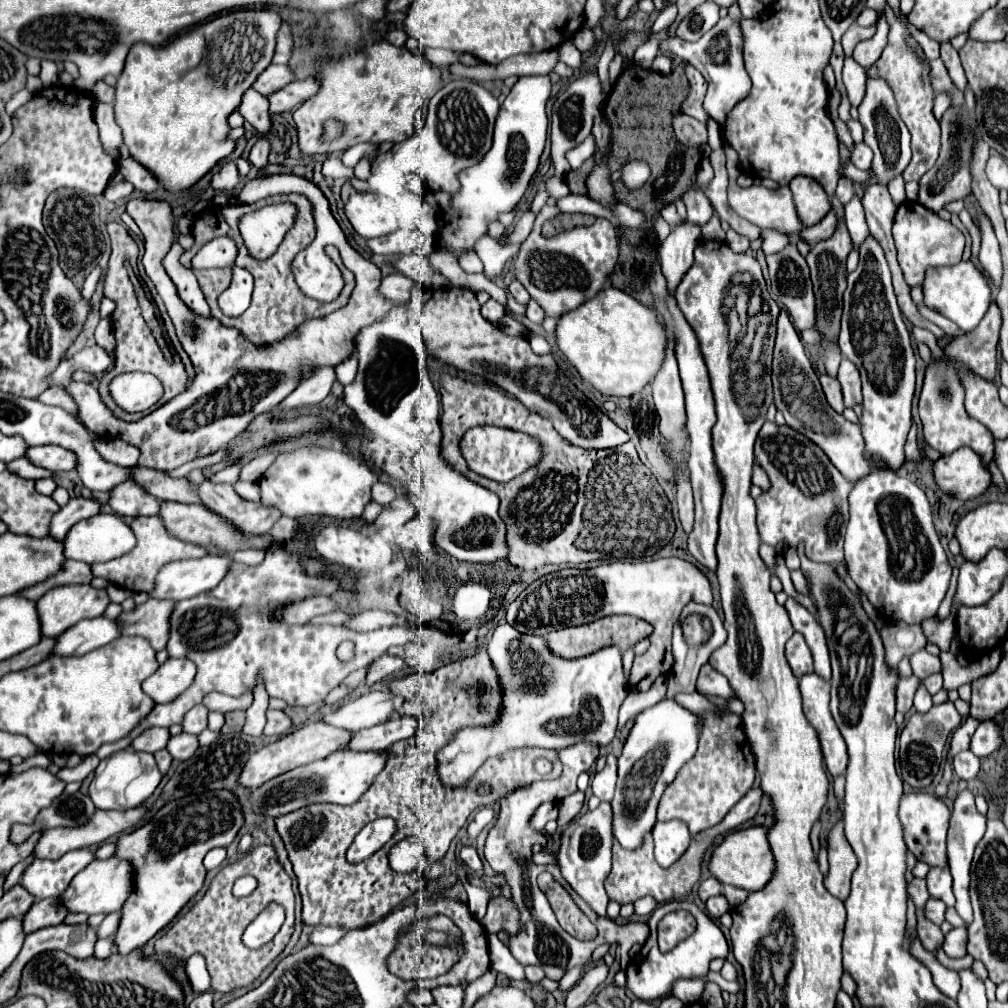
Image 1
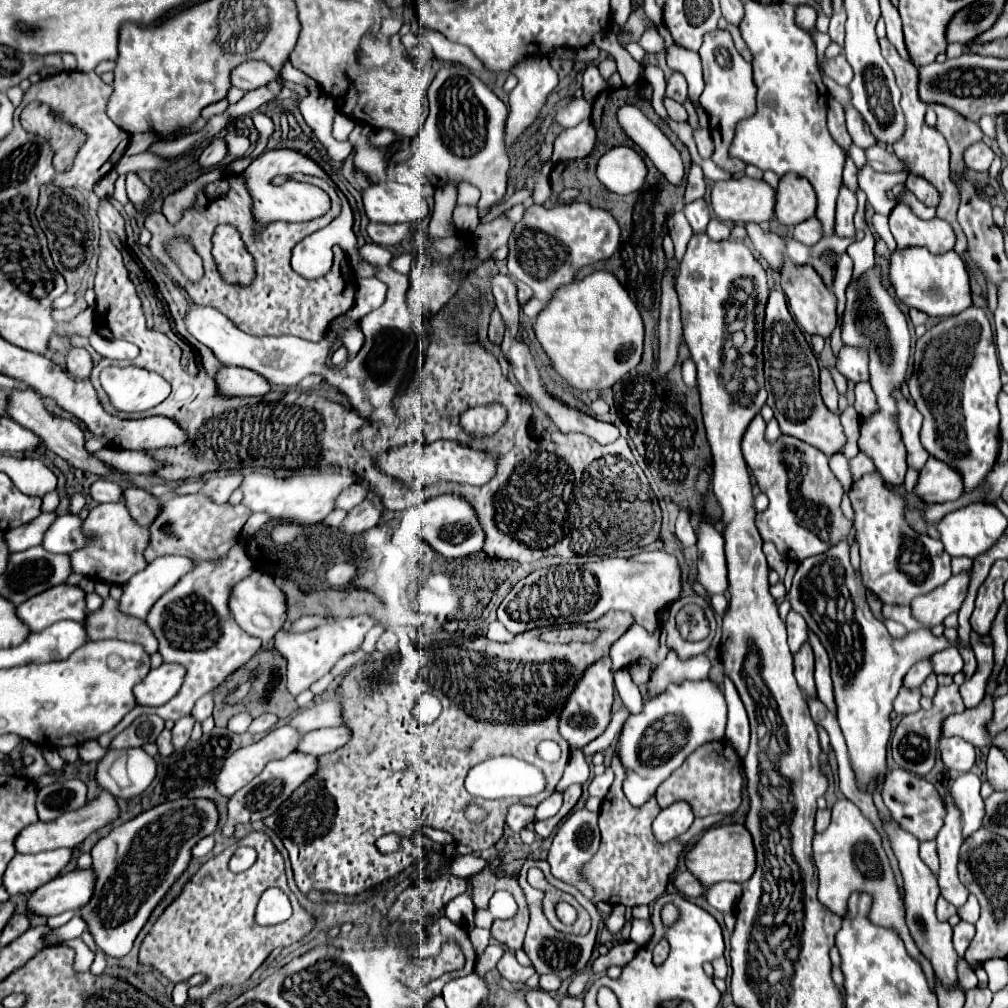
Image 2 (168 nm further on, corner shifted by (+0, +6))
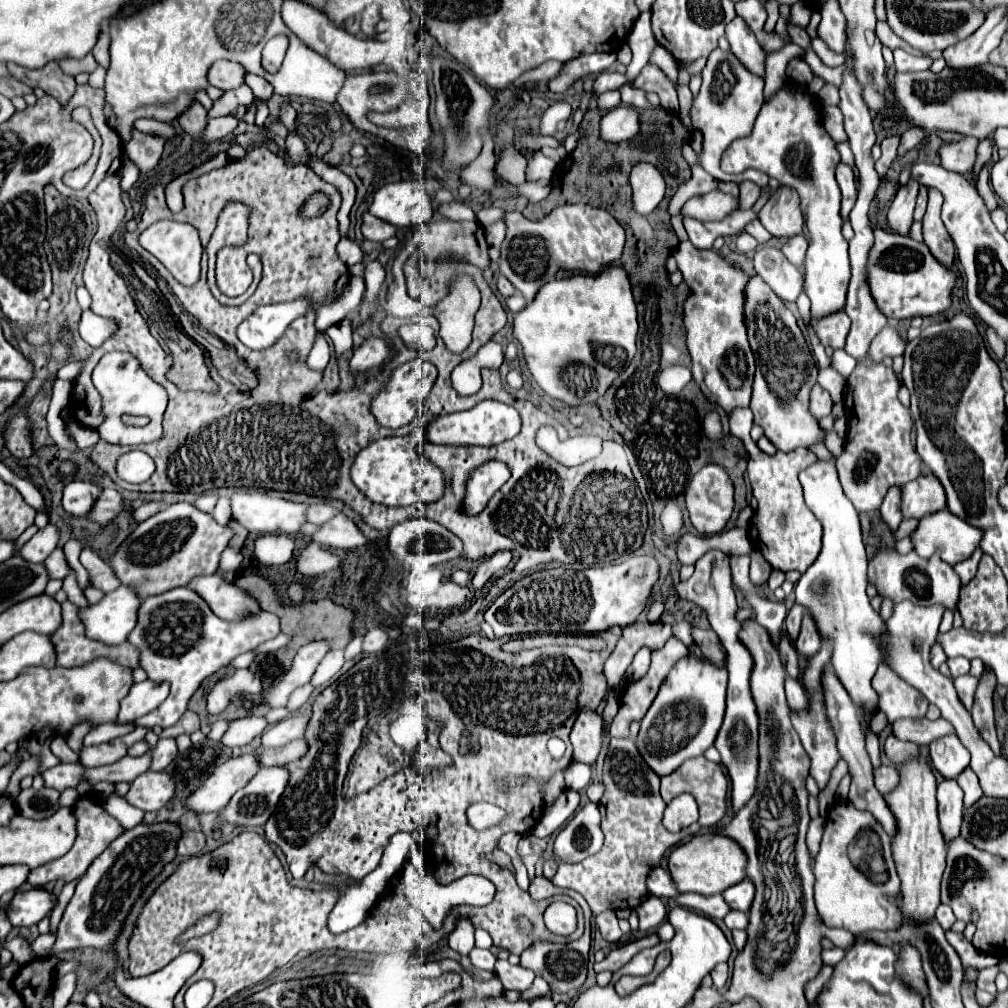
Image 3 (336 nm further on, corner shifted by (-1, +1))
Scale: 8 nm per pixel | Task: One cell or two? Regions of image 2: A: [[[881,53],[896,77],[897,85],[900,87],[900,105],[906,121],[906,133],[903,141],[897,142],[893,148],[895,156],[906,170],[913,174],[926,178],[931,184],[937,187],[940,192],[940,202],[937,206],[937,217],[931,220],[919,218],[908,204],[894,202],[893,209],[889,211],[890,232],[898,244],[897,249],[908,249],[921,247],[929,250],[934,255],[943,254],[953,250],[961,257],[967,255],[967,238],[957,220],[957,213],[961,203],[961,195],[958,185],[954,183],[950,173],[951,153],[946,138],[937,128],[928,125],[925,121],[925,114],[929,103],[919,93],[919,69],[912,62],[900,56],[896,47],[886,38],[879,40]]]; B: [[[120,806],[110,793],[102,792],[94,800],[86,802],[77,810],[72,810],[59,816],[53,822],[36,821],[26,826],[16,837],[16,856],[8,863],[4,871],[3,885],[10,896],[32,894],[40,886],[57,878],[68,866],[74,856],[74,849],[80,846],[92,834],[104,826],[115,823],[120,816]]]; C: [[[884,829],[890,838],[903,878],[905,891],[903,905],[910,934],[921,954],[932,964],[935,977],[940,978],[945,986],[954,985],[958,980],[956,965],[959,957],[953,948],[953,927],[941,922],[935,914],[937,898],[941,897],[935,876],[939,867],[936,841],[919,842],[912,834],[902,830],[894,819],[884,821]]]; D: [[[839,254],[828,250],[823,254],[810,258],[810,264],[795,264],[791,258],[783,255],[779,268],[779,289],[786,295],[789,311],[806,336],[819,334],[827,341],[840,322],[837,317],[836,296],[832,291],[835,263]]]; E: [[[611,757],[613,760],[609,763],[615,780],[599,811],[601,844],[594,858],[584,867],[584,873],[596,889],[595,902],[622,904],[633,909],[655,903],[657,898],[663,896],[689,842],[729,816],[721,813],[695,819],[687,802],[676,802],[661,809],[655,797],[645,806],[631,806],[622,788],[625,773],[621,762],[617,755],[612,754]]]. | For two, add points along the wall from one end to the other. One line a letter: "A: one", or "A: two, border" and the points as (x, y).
A: two, border (937, 217), (946, 220), (953, 229), (956, 238), (953, 248)
B: two, border (73, 849), (71, 847), (58, 847), (37, 853), (17, 853)
C: two, border (919, 842), (919, 857), (934, 875)
D: two, border (810, 263), (821, 280), (831, 289)
E: two, border (662, 809), (653, 819), (650, 829), (660, 844), (666, 844), (683, 834), (695, 819)

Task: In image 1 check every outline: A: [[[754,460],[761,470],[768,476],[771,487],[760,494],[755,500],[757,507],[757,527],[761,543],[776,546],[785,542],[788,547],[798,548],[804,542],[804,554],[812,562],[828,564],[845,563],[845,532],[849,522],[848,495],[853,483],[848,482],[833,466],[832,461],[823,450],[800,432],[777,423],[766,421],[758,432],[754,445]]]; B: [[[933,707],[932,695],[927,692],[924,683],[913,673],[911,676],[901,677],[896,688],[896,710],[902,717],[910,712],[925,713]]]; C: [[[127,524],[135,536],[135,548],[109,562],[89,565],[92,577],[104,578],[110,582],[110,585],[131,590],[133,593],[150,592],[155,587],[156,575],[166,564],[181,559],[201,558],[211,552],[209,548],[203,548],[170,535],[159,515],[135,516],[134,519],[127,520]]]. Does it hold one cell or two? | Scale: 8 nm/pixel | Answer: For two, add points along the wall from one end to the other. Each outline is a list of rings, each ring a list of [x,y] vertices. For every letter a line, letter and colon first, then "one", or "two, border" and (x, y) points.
A: one
B: two, border (922, 682), (914, 692), (912, 698), (913, 709)
C: one

